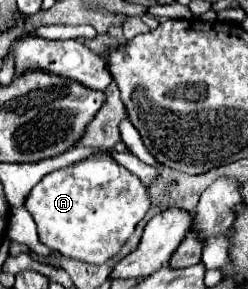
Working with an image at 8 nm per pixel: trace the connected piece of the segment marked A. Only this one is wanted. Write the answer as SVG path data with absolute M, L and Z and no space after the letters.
M94 155L48 173L24 201L38 225L40 241L64 257L84 263L104 263L114 257L150 205L148 187L110 155Z

